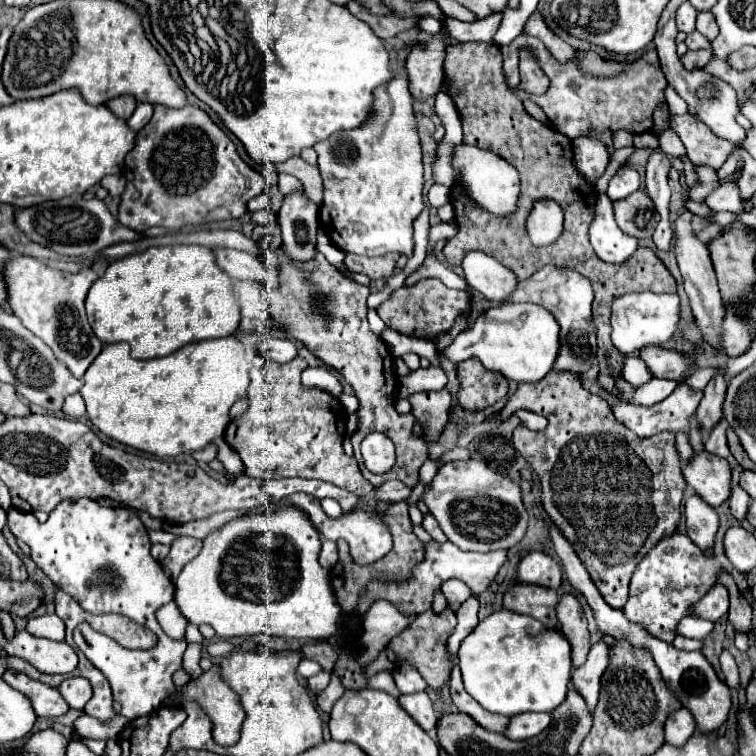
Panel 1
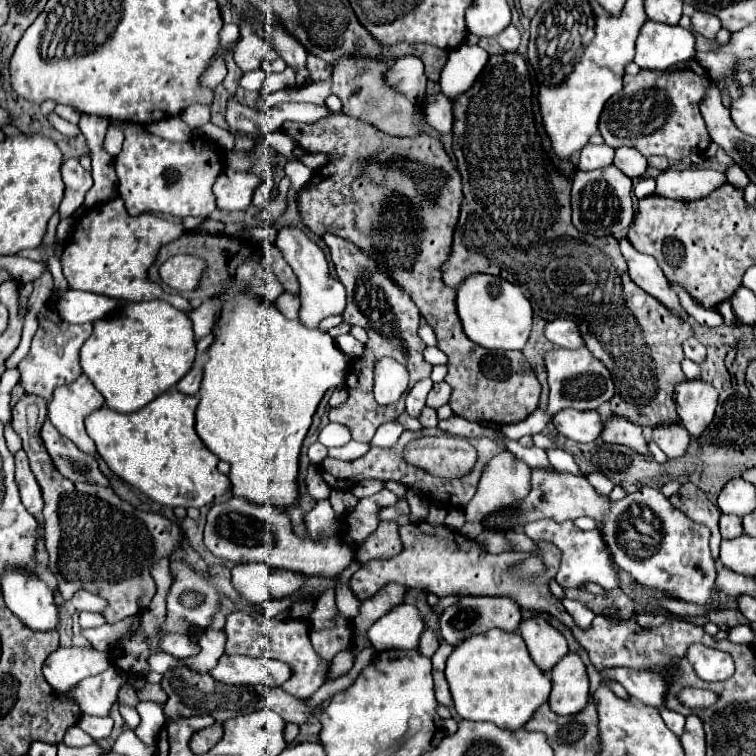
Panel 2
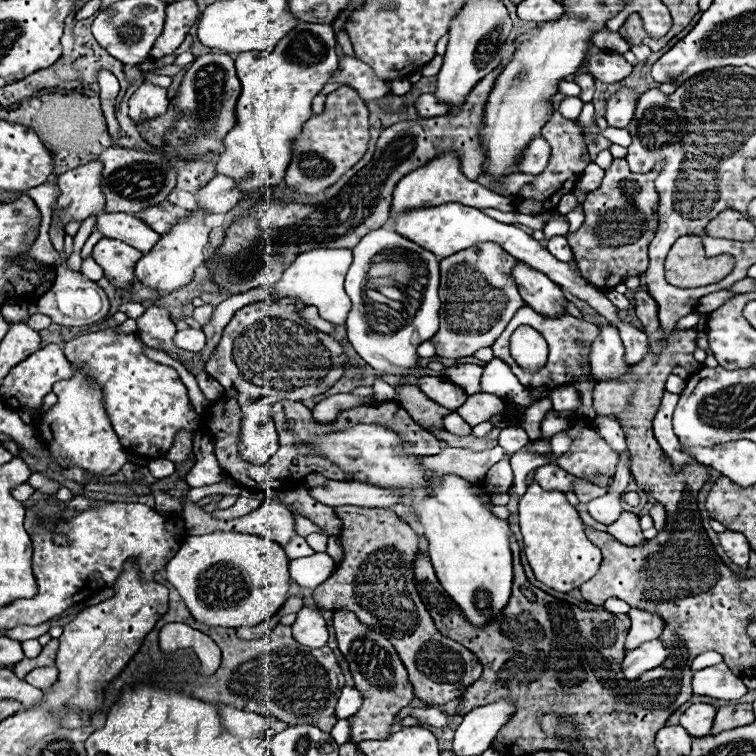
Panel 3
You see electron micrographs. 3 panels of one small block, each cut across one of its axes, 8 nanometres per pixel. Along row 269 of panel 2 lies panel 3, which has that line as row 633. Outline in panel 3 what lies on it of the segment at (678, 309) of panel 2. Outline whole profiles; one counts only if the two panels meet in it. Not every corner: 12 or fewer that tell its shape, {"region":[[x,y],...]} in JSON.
{"region":[[630,608],[626,652],[660,638],[662,618]]}

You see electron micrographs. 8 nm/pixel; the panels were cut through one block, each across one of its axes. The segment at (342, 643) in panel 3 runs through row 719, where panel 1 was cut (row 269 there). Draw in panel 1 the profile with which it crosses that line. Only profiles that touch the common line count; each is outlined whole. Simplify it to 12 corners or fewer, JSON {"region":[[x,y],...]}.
{"region":[[348,254],[344,262],[352,272],[372,280],[392,276],[400,254],[380,258]]}

